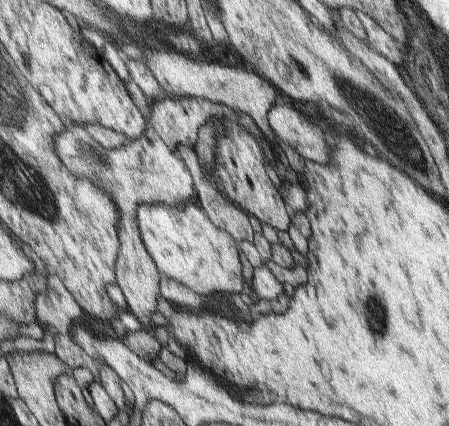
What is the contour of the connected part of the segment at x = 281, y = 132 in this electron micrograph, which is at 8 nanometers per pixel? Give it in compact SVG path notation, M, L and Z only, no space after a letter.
M278 100L268 113L269 126L279 139L295 148L307 162L329 163L332 150L325 137L296 110Z

